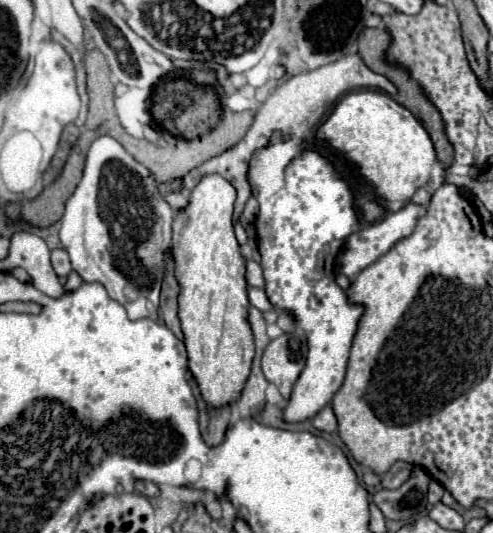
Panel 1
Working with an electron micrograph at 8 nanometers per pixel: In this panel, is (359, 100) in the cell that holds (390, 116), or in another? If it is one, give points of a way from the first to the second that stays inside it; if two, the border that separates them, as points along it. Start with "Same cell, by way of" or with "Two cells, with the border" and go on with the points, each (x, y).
Same cell, by way of (373, 113)

